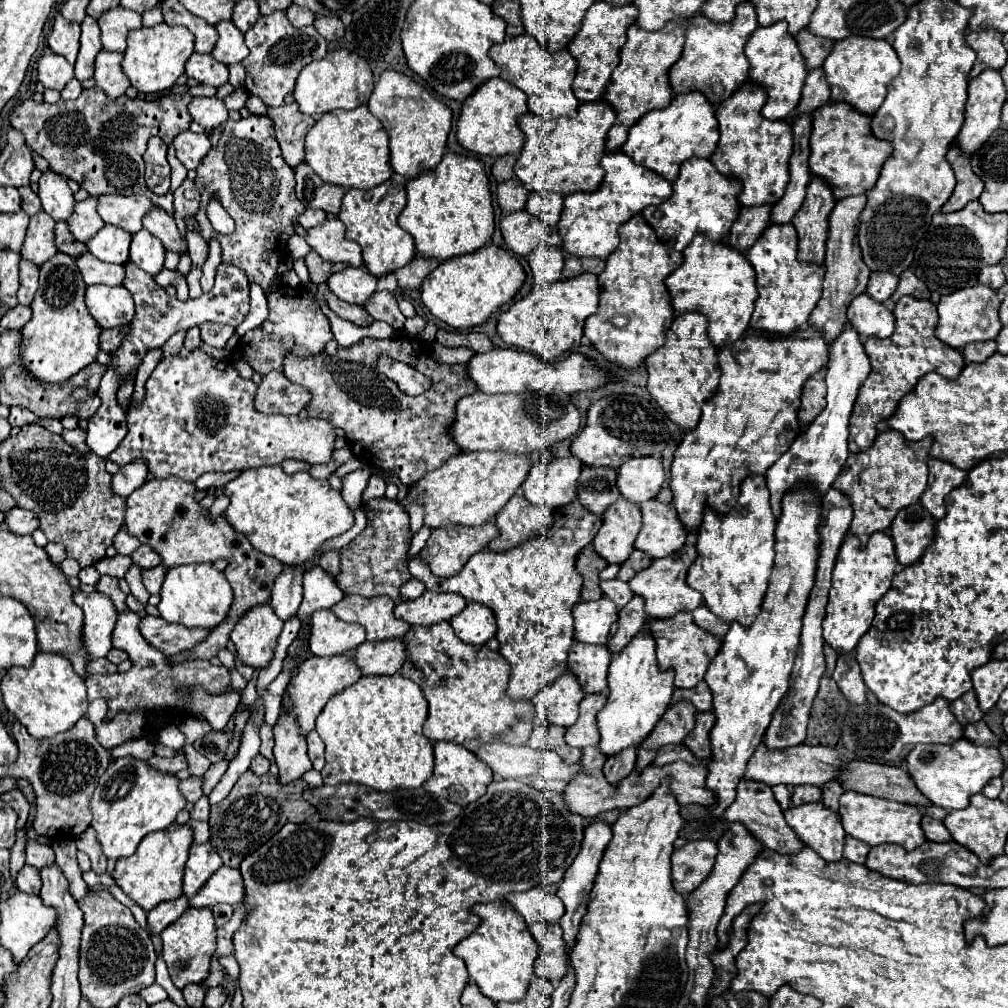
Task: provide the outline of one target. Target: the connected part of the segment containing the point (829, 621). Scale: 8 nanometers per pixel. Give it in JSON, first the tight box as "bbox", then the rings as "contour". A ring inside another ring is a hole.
{"bbox":[824,533,896,655],"contour":[[[874,533],[866,547],[860,547],[860,541],[854,535],[846,535],[836,565],[832,571],[832,589],[830,599],[826,605],[826,617],[824,617],[824,643],[830,645],[838,655],[852,653],[860,641],[860,637],[870,629],[872,619],[876,615],[874,607],[880,597],[890,589],[892,577],[896,573],[896,555],[890,535],[886,533]]]}

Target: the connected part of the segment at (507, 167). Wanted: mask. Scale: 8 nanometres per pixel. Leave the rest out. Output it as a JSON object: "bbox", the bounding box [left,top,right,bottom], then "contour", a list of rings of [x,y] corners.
{"bbox":[492,155,516,183],"contour":[[[504,155],[504,157],[498,157],[494,161],[492,175],[494,175],[496,183],[504,183],[504,181],[508,181],[508,179],[514,177],[514,171],[512,171],[514,163],[516,163],[516,155]]]}

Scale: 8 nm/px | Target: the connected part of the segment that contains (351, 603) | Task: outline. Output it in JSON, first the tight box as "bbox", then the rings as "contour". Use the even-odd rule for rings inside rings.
{"bbox":[332,595,410,641],"contour":[[[346,595],[332,607],[336,617],[348,623],[360,623],[366,629],[366,641],[402,639],[410,625],[394,617],[394,601],[390,597],[364,599],[360,595]]]}

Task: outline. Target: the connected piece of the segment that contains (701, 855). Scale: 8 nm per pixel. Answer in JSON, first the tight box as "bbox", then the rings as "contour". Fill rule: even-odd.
{"bbox":[672,839,718,895],"contour":[[[702,839],[690,841],[682,849],[672,853],[672,885],[676,893],[688,895],[694,891],[712,871],[718,855],[716,843]]]}

